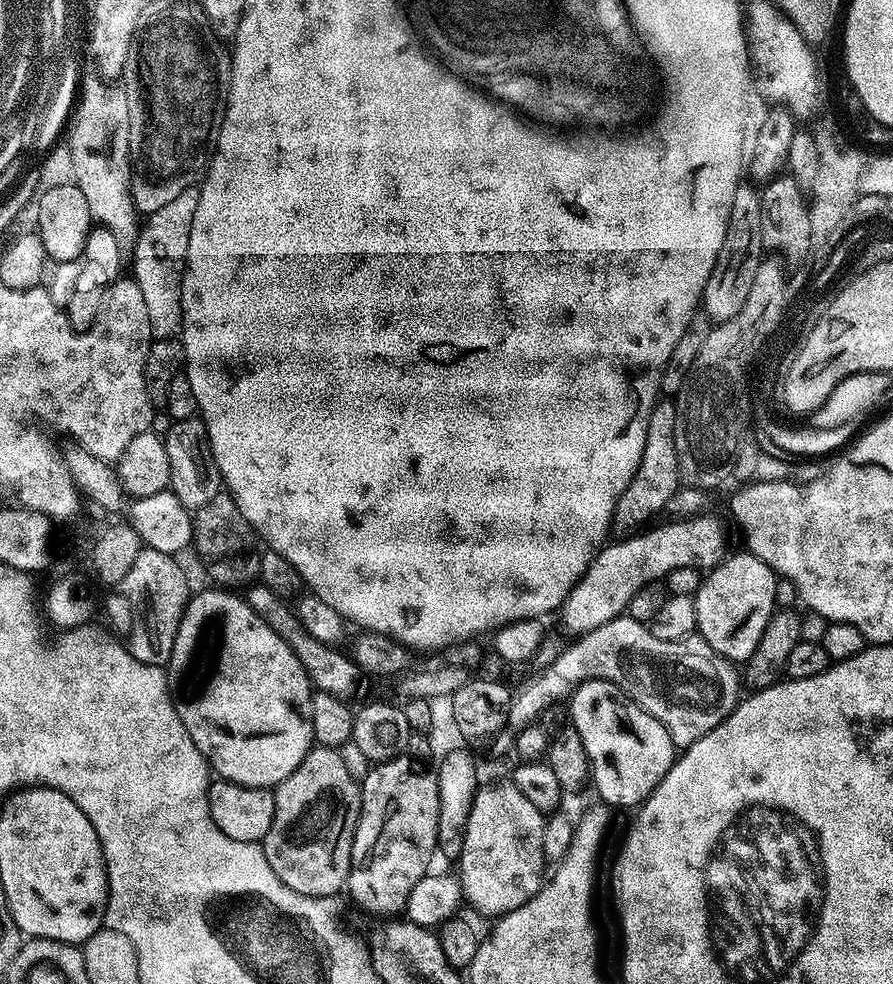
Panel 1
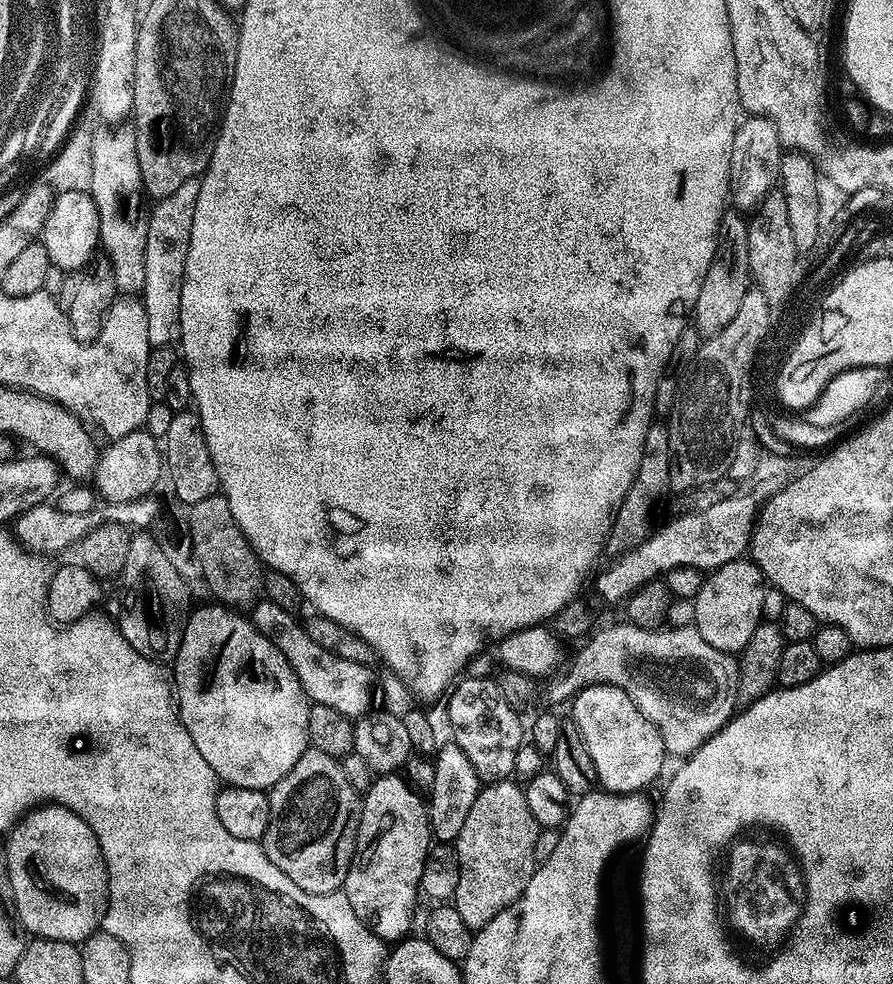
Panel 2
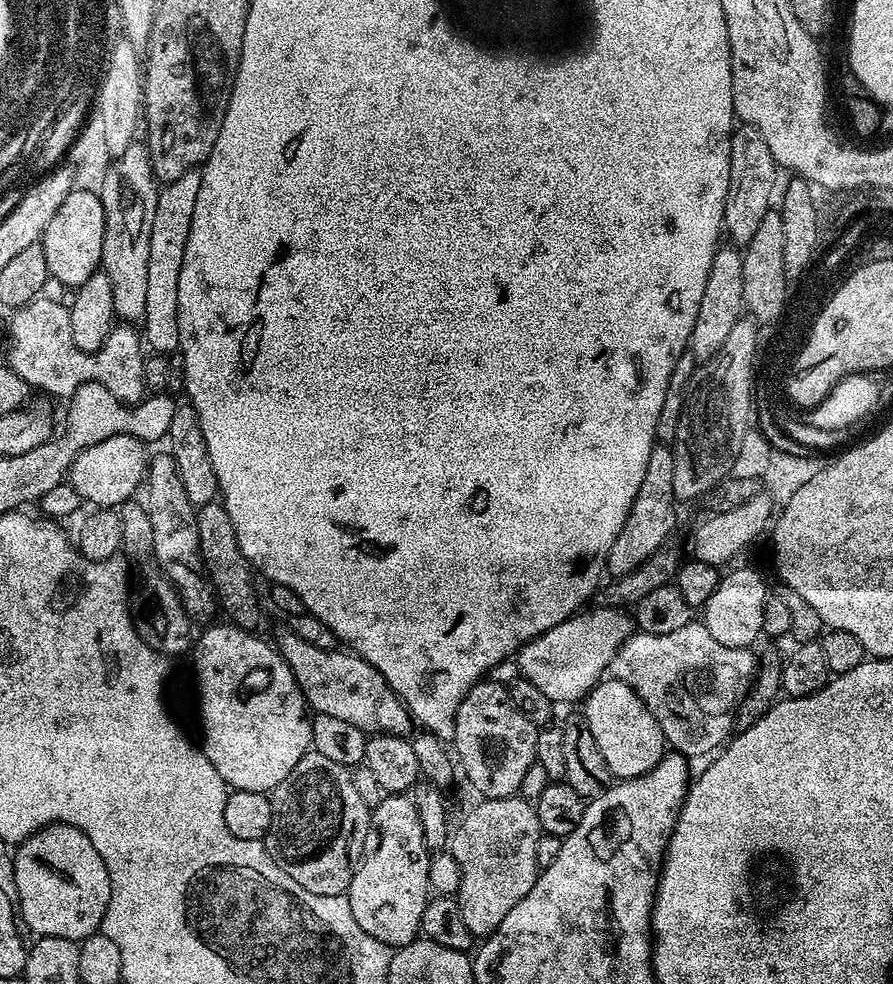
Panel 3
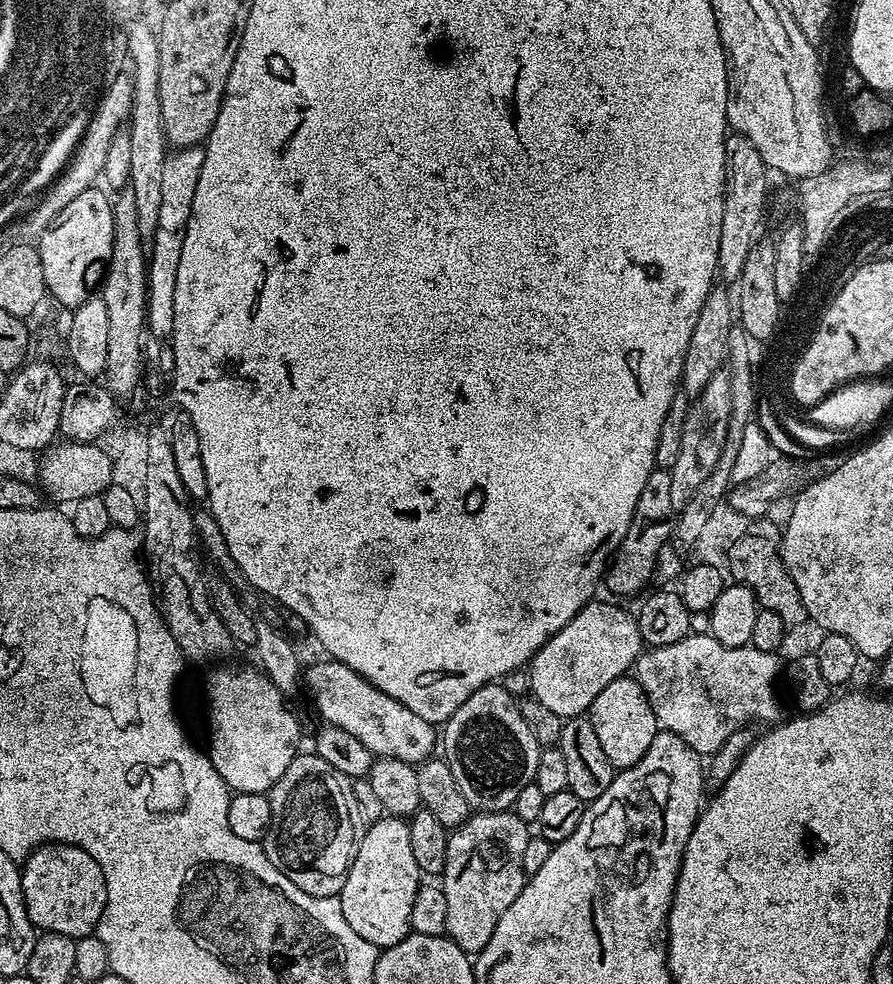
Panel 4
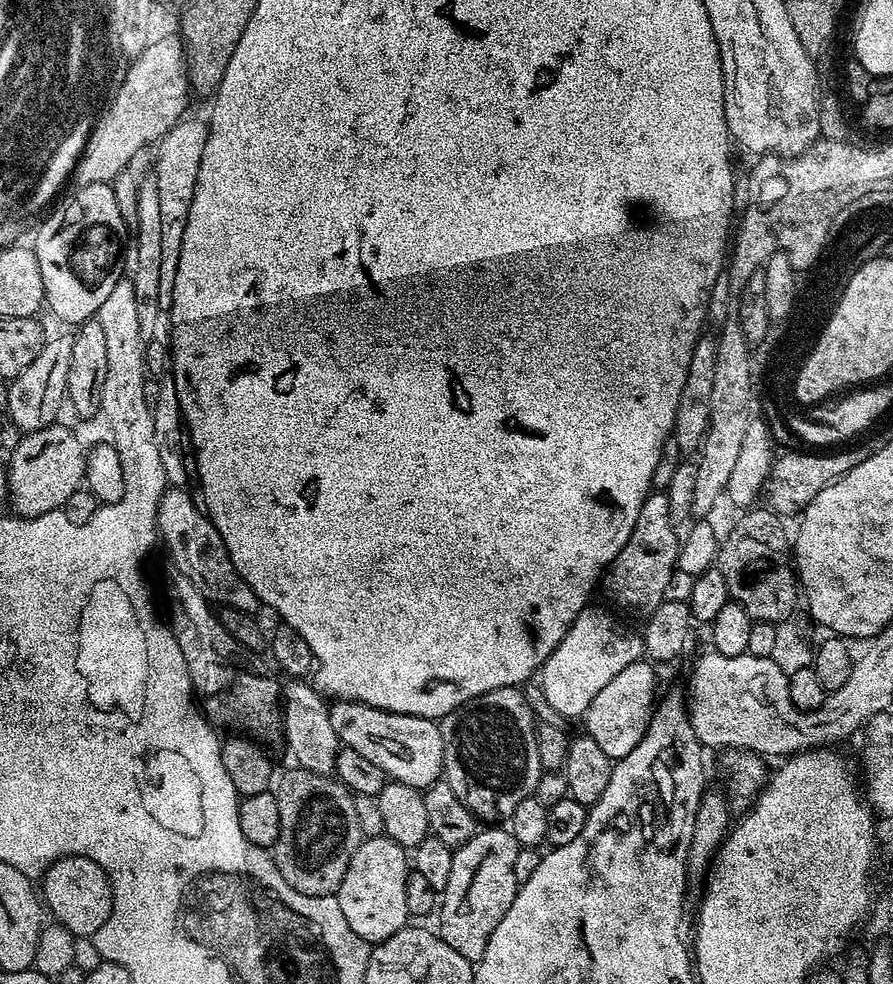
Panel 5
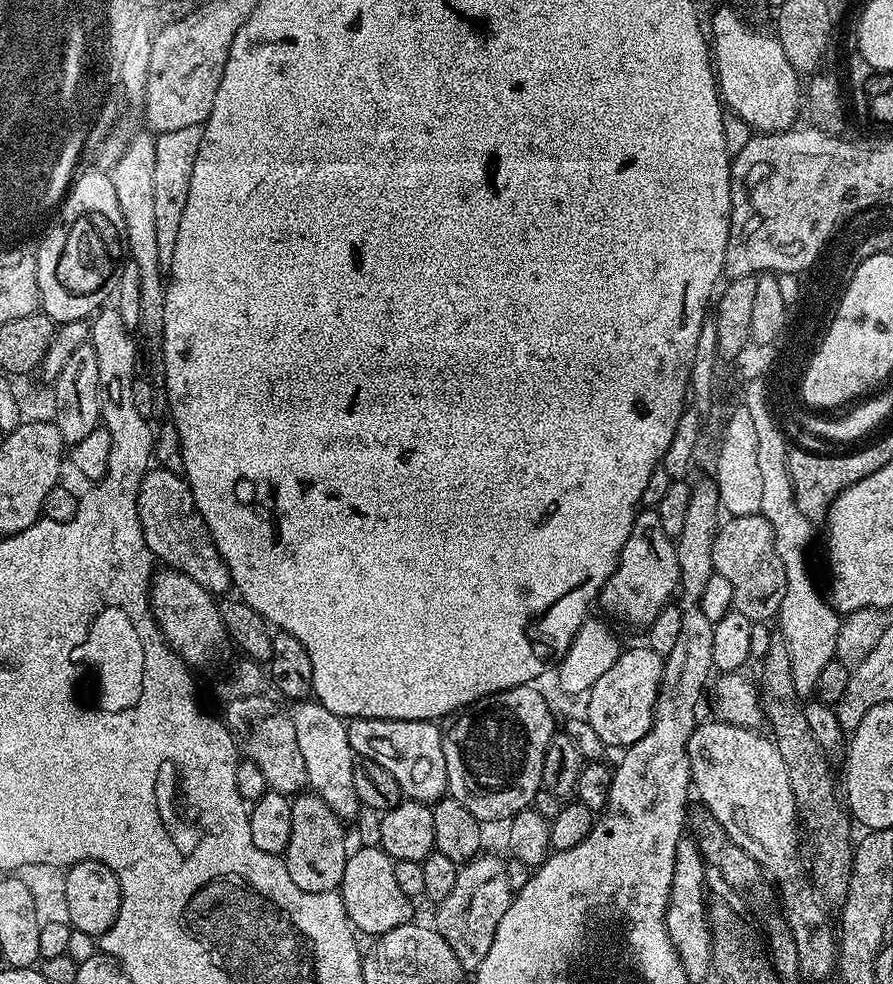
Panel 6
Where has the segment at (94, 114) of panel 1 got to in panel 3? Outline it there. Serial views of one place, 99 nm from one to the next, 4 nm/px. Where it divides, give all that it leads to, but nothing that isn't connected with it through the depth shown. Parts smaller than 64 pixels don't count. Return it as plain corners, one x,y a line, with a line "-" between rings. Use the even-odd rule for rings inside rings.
133,142
124,154
111,161
105,181
98,191
106,218
100,262
102,271
110,278
114,310
117,317
124,322
143,321
146,310
146,282
150,279
152,213
149,201
148,204
144,201
140,184
136,180
152,179
152,165
148,162
147,147
143,143

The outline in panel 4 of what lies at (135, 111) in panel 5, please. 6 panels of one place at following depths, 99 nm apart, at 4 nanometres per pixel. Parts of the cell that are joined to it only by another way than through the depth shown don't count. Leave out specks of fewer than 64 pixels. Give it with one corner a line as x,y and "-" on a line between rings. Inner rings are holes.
126,74
126,76
120,76
116,81
114,80
103,89
102,102
95,105
87,128
83,136
81,136
78,145
75,147
75,151
72,152
66,167
49,184
43,195
39,197
41,200
37,202
36,209
29,214
28,228
33,234
43,232
46,225
59,212
64,210
69,202
74,202
74,198
78,198
78,194
82,194
86,189
92,187
89,181
97,173
104,173
103,166
106,162
107,151
110,150
112,138
121,131
122,126
120,126
120,123
123,125
132,114
133,77

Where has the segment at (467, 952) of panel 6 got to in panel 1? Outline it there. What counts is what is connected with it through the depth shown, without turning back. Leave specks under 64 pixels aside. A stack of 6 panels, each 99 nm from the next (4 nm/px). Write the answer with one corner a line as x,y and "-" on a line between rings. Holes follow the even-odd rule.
503,778
496,783
485,784
479,787
472,800
472,809
469,810
468,821
463,828
461,856
458,861
458,877
463,887
463,899
472,903
484,916
499,918
507,912
518,910
534,894
538,894
546,880
544,868
546,861
543,854
543,830
546,821
545,813
538,810
512,784
511,779

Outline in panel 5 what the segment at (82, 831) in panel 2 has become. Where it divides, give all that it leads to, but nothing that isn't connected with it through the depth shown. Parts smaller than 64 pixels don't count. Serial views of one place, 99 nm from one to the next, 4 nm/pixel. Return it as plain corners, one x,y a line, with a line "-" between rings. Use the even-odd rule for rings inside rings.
62,856
47,865
42,900
52,911
51,919
77,936
95,937
112,913
112,883
108,875
89,856

